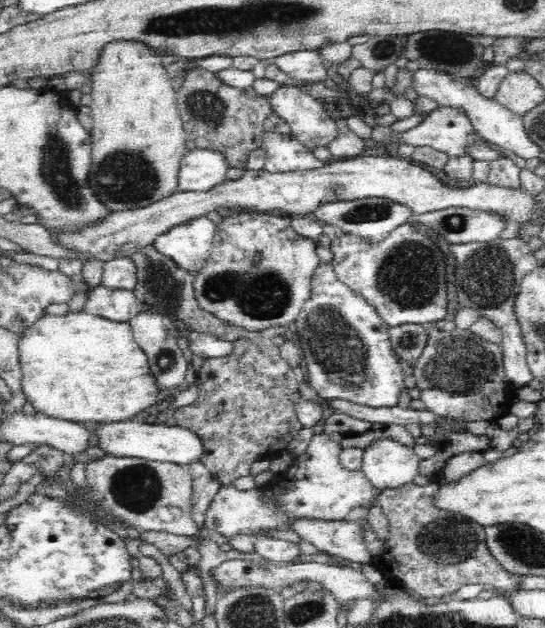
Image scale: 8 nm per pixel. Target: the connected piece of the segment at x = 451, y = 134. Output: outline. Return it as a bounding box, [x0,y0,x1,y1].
[372,106,482,156]

